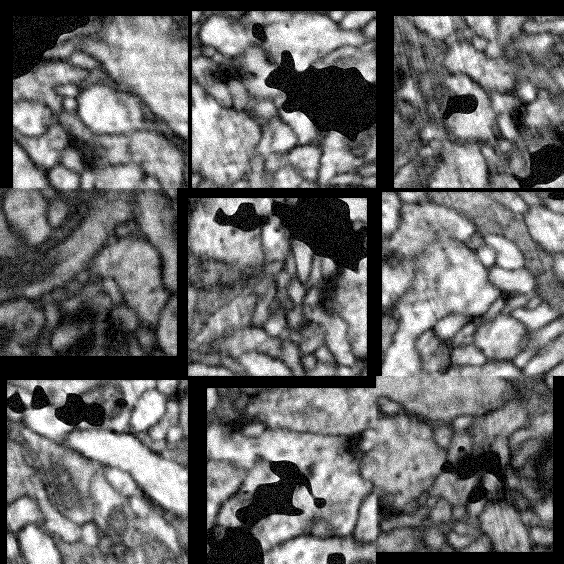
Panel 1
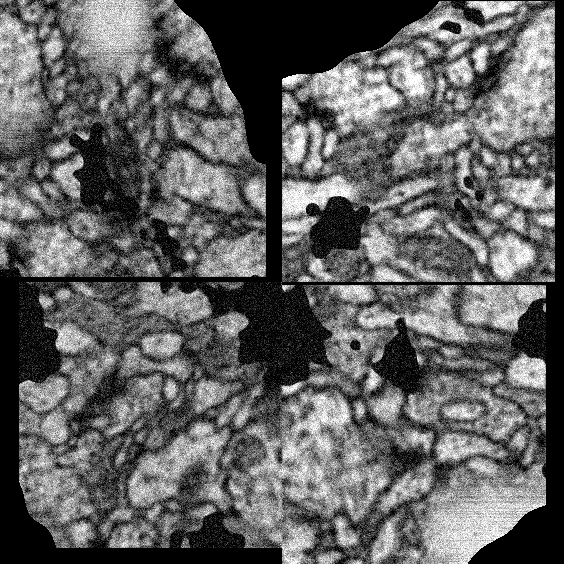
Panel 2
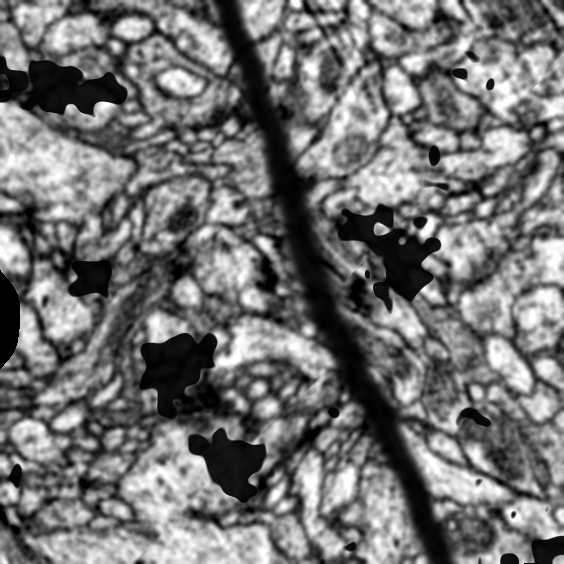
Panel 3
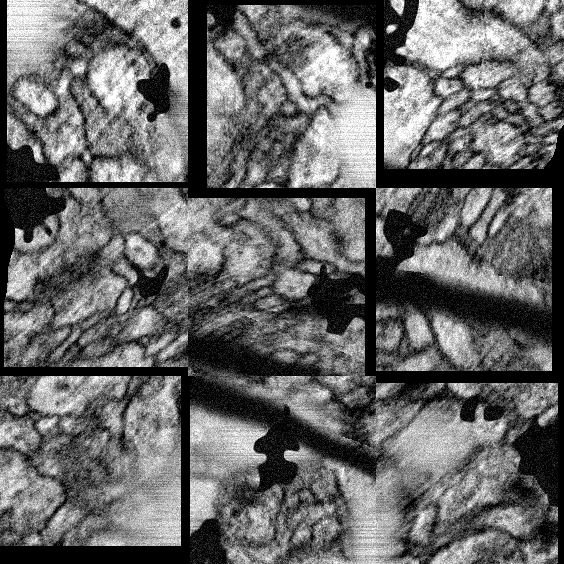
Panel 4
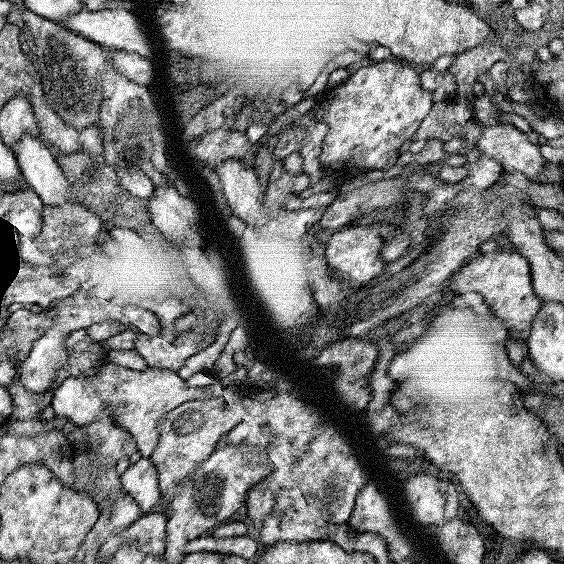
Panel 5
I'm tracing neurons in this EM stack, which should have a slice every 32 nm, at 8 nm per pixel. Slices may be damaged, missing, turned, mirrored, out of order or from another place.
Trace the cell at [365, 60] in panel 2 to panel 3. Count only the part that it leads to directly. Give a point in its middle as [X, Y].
[353, 536]

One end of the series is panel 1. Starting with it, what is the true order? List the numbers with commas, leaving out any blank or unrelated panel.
1, 5, 3, 4, 2

